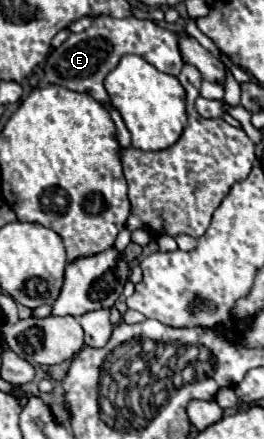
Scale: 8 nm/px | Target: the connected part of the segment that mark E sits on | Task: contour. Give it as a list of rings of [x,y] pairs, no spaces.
[[[99,16],[87,30],[83,30],[81,34],[69,34],[69,38],[49,54],[45,64],[45,78],[49,84],[57,84],[75,92],[85,92],[97,102],[105,104],[109,102],[109,96],[103,88],[103,80],[125,54],[137,54],[153,64],[159,72],[171,76],[177,76],[183,68],[175,32],[161,28],[151,20],[141,20],[135,16],[121,20],[111,16]]]

